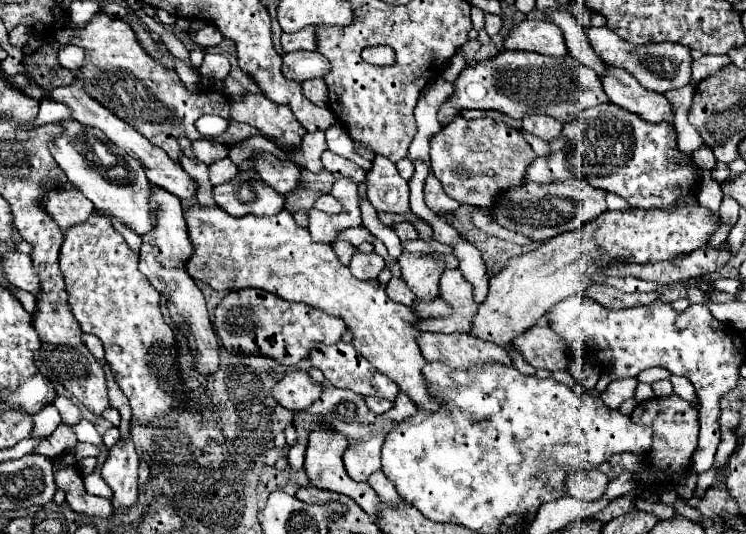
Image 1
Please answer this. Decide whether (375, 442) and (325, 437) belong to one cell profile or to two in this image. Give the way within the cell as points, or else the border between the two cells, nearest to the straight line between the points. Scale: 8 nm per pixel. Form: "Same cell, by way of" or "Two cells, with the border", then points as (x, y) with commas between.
Two cells, with the border (351, 441), (351, 444), (348, 448), (348, 452), (346, 452), (344, 456), (345, 469), (347, 470), (349, 477), (352, 477), (355, 481), (367, 482)

